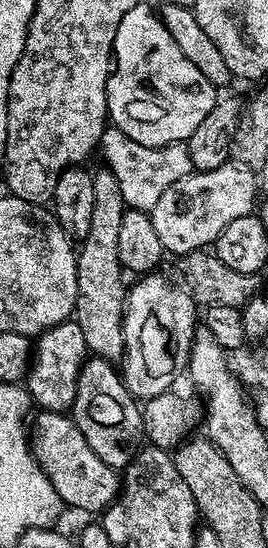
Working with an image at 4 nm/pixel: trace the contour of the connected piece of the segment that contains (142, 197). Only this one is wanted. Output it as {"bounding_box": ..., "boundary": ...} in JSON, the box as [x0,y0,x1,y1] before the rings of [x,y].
{"bounding_box":[100,127,192,211],"boundary":[[[107,127],[102,132],[100,153],[106,156],[105,168],[116,175],[116,183],[120,183],[126,204],[132,209],[148,211],[156,207],[156,199],[160,199],[172,183],[184,179],[192,171],[190,151],[185,144],[159,145],[153,149],[136,143],[117,127]]]}

